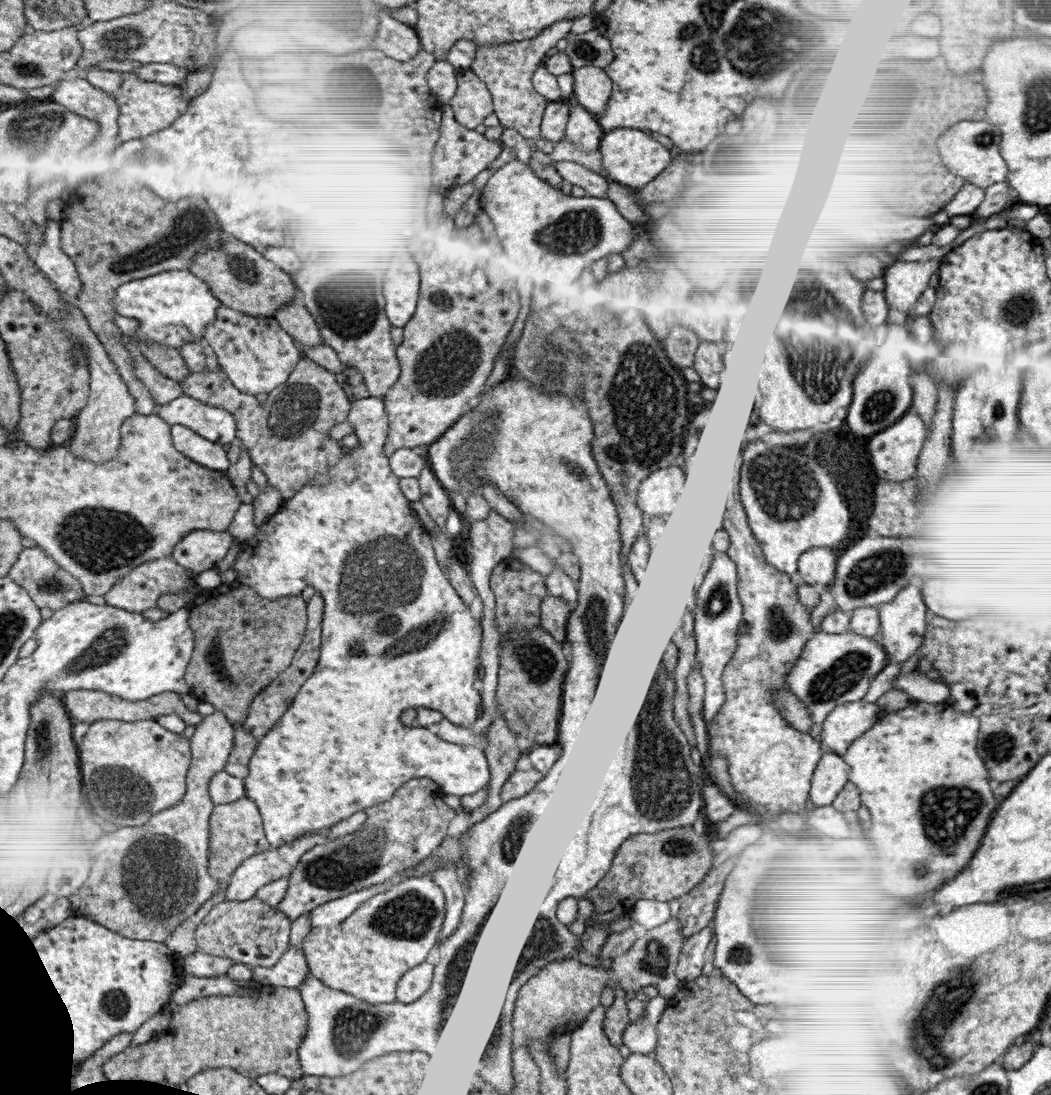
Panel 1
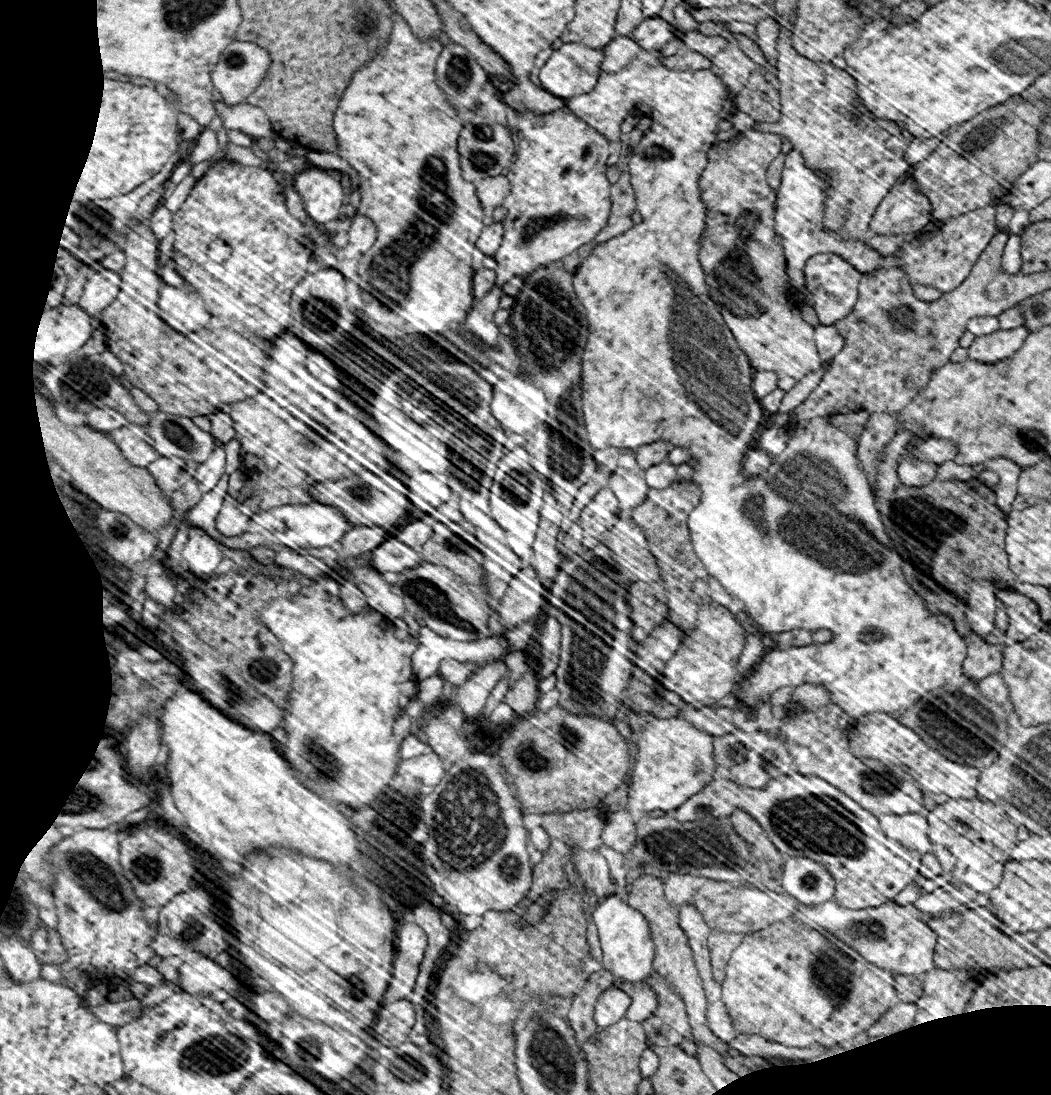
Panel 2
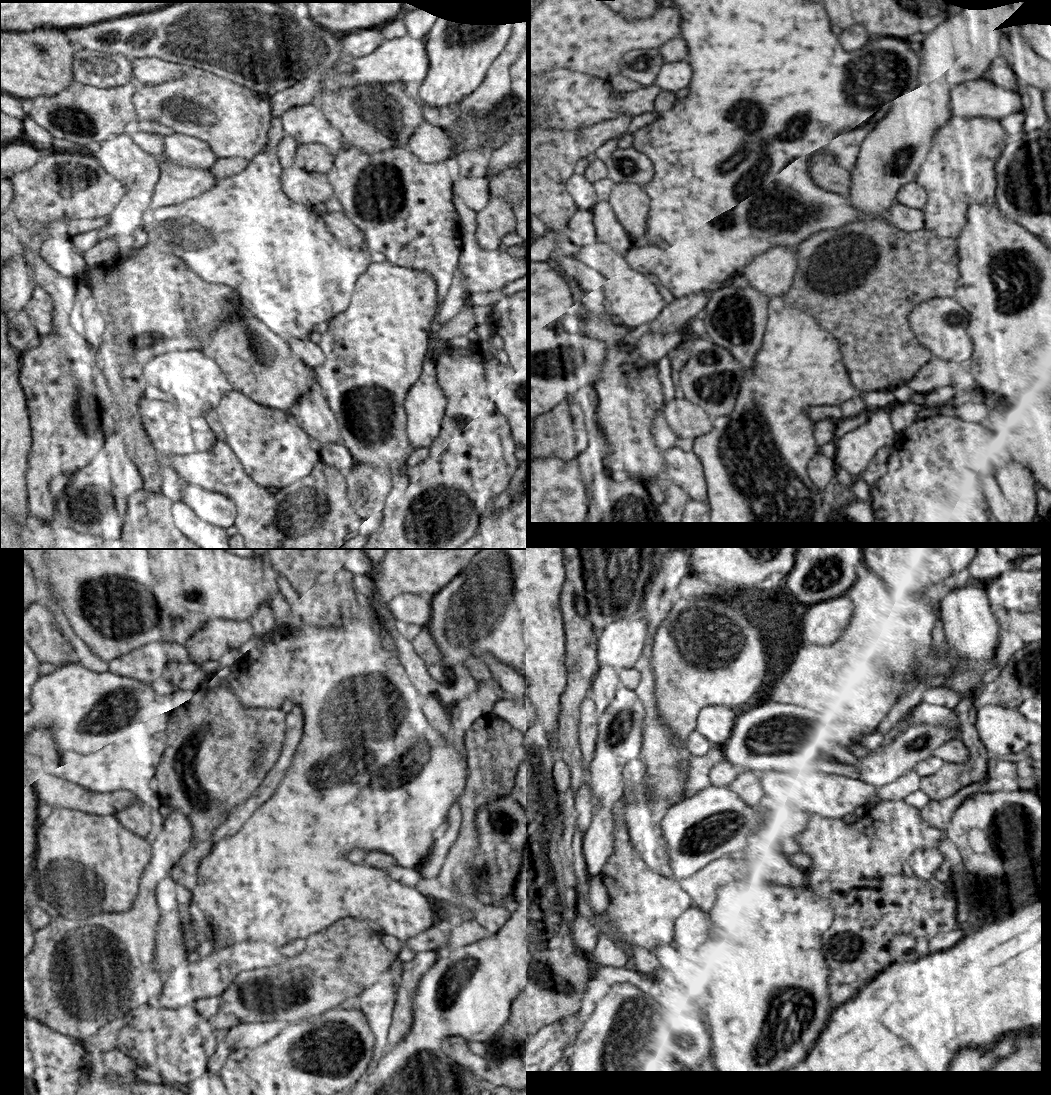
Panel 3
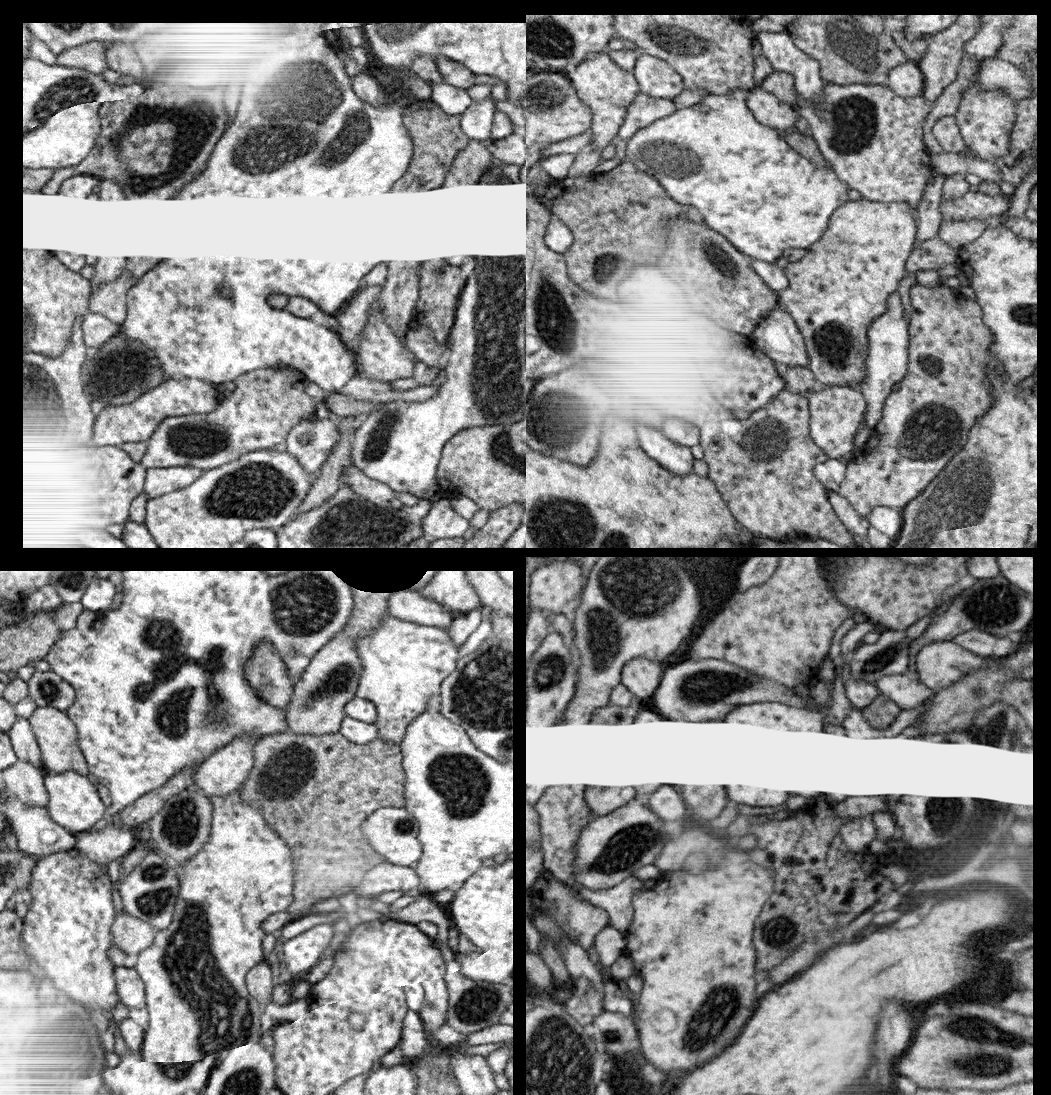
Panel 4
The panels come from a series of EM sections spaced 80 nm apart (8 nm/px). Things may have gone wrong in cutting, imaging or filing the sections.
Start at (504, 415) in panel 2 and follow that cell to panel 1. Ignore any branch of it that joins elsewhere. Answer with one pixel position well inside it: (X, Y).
(658, 495)

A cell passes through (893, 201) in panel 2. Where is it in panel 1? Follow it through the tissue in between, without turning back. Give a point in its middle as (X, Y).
(294, 317)

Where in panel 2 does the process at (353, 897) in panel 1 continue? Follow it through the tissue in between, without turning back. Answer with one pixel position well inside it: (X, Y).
(912, 830)

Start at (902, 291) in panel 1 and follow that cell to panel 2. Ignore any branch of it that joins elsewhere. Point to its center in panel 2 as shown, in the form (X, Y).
(323, 196)

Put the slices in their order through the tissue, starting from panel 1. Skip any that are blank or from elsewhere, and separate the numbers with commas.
1, 3, 4, 2

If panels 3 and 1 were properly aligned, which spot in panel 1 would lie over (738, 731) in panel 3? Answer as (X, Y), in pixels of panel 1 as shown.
(842, 573)

